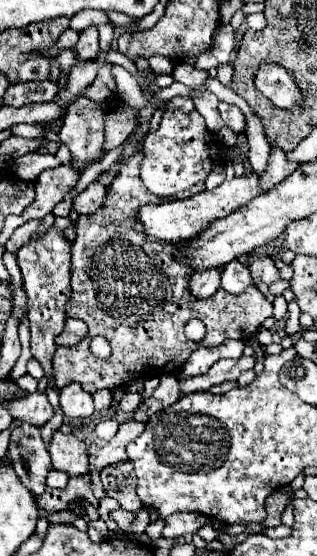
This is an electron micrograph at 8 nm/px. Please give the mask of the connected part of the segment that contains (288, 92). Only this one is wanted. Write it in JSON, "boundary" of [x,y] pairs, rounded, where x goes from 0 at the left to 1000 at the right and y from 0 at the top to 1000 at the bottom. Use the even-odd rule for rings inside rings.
{"boundary":[[[833,115],[808,133],[808,158],[877,194],[921,198],[946,191],[946,162],[890,119]]]}

